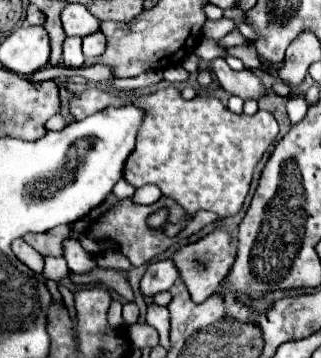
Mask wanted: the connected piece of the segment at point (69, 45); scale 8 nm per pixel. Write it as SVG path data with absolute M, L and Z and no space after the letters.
M66 38L64 40L64 66L70 66L70 68L84 66L82 38Z

